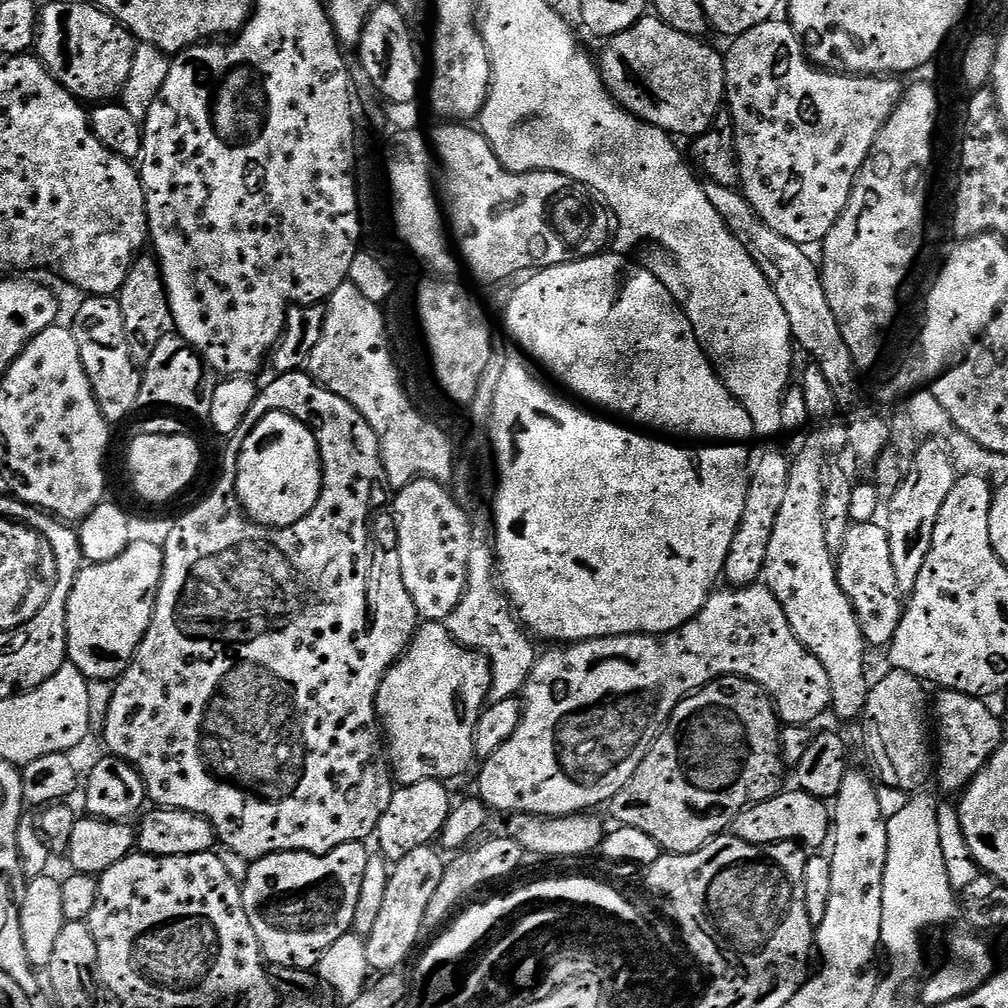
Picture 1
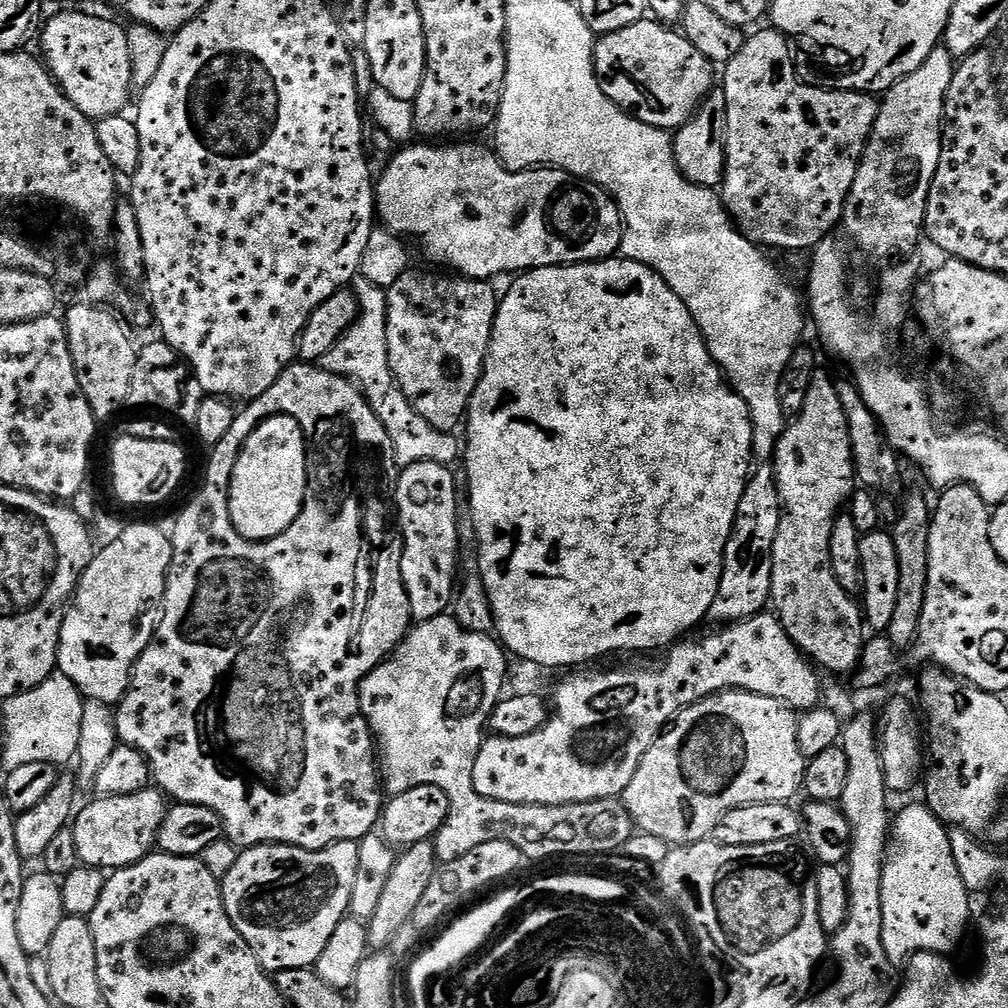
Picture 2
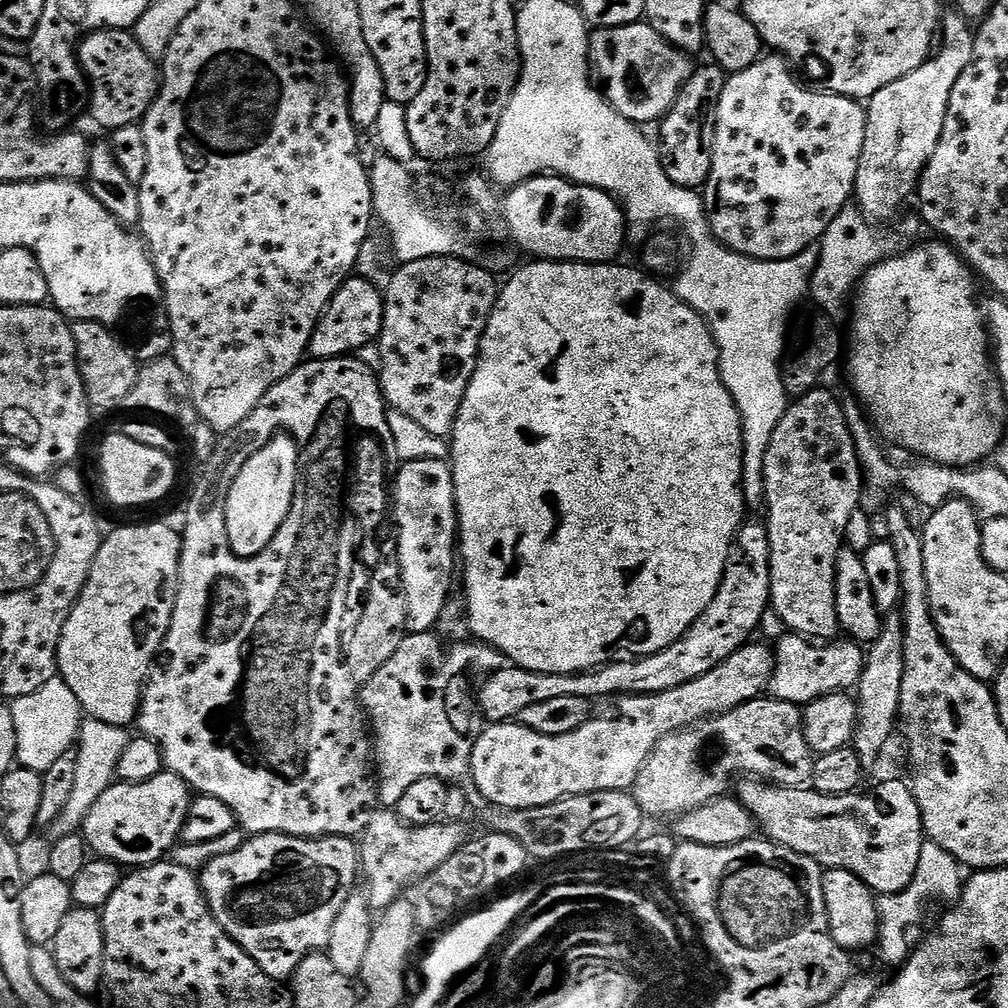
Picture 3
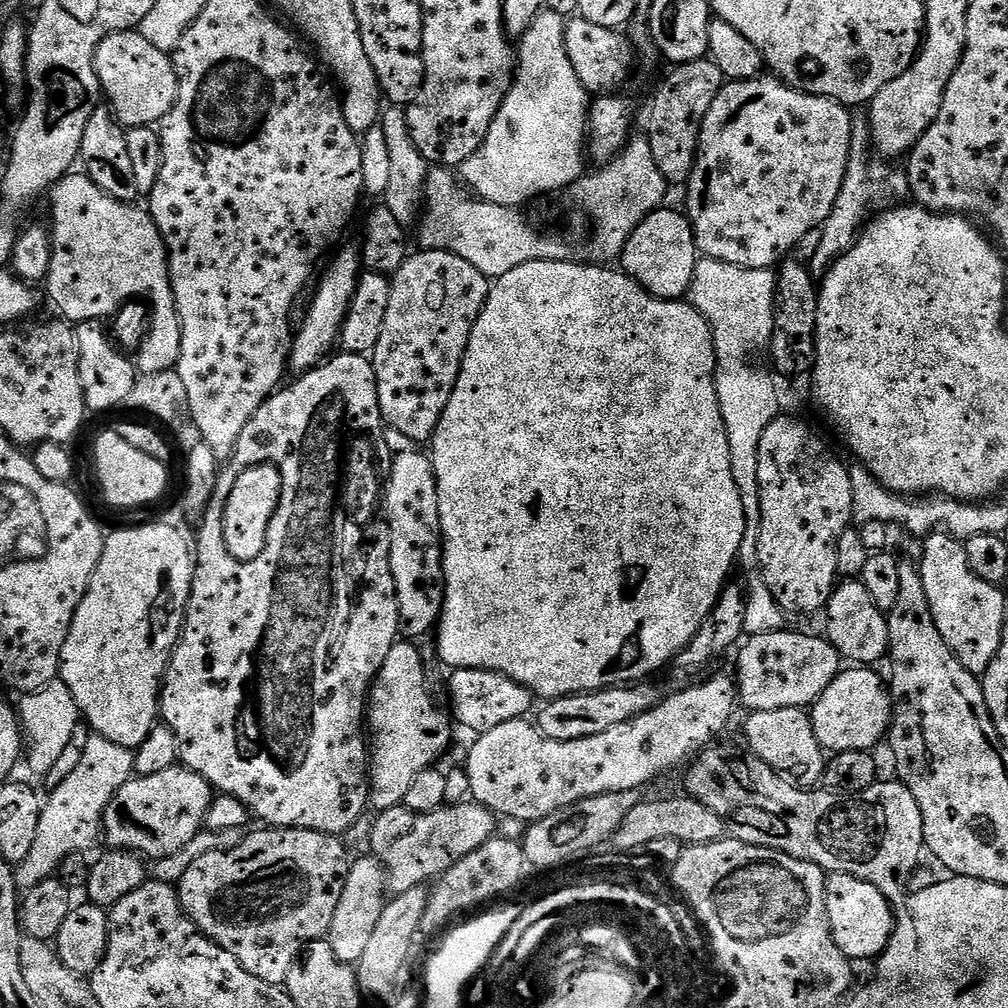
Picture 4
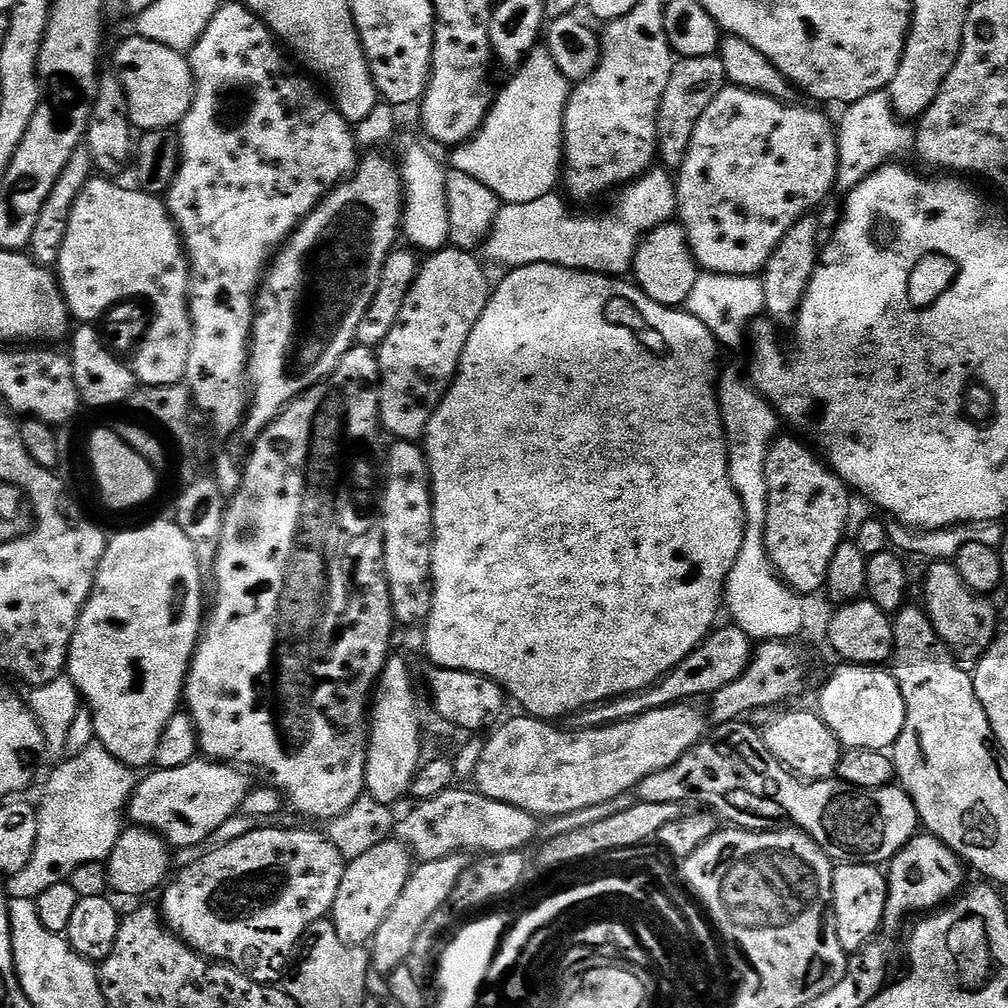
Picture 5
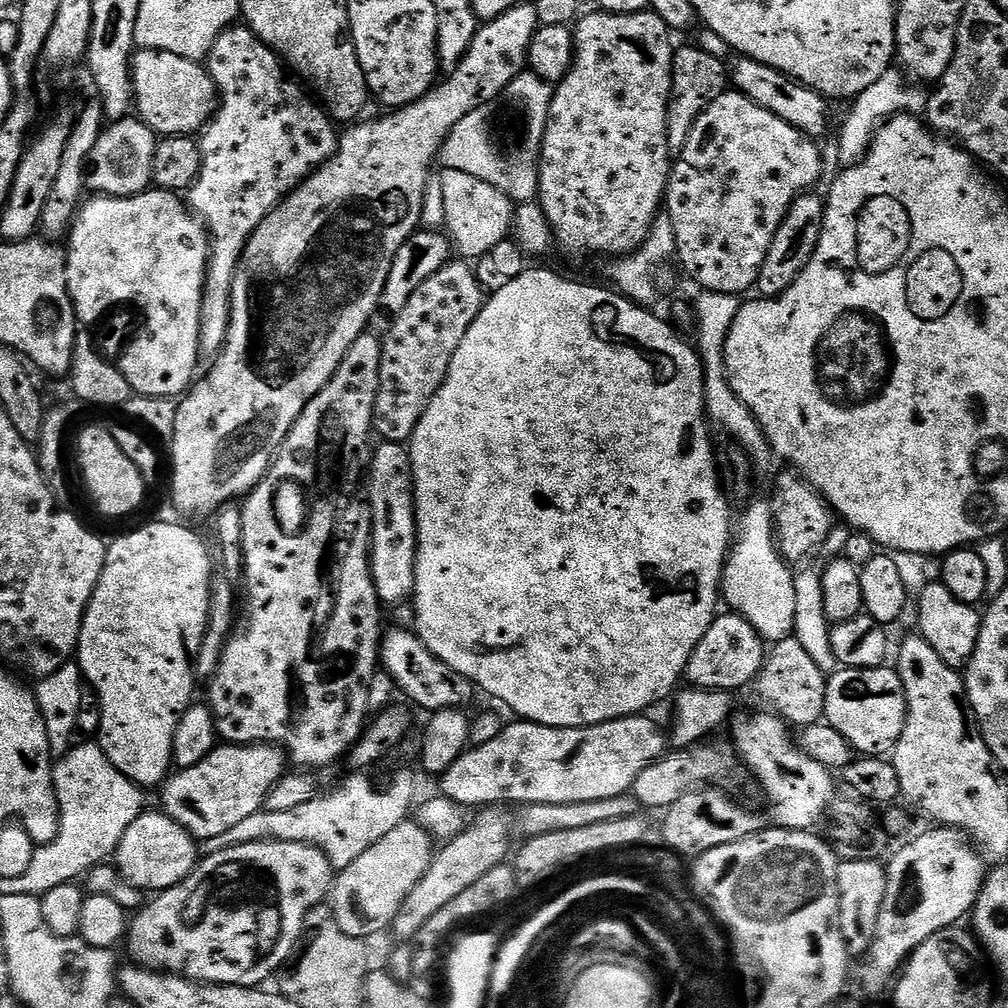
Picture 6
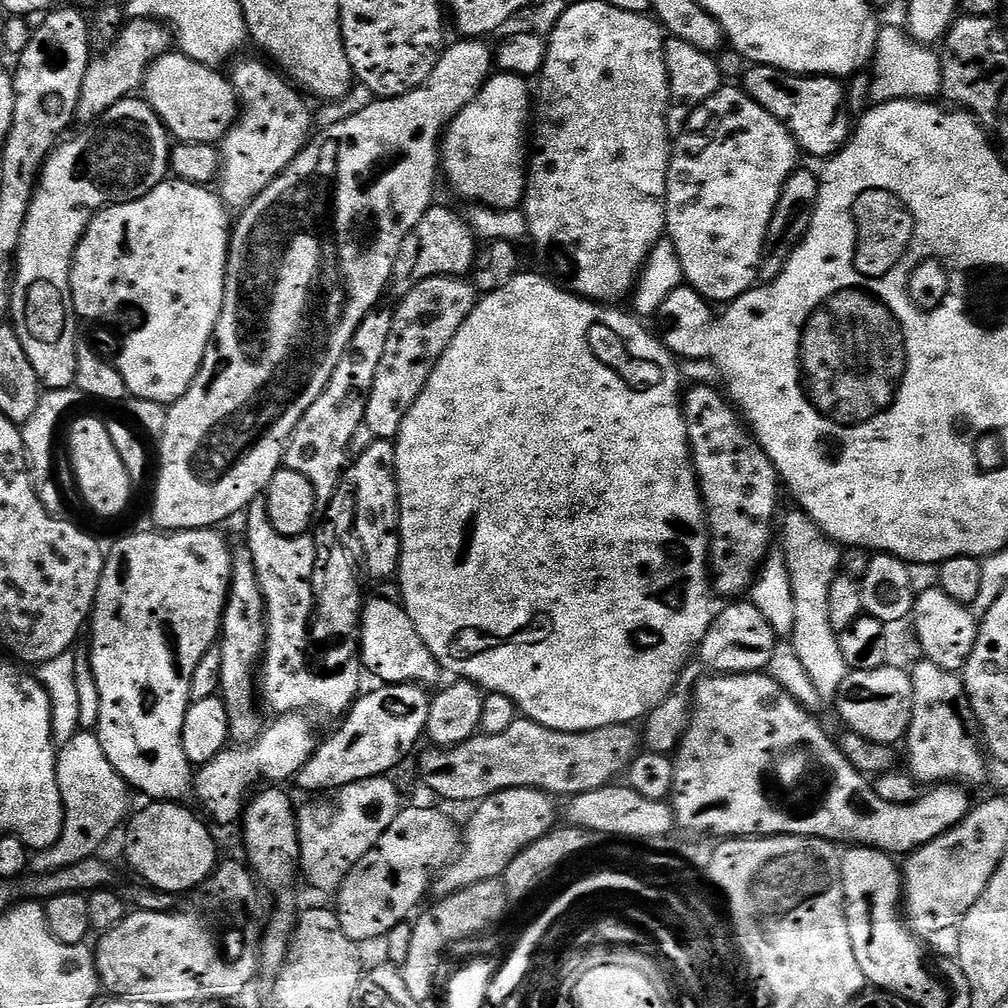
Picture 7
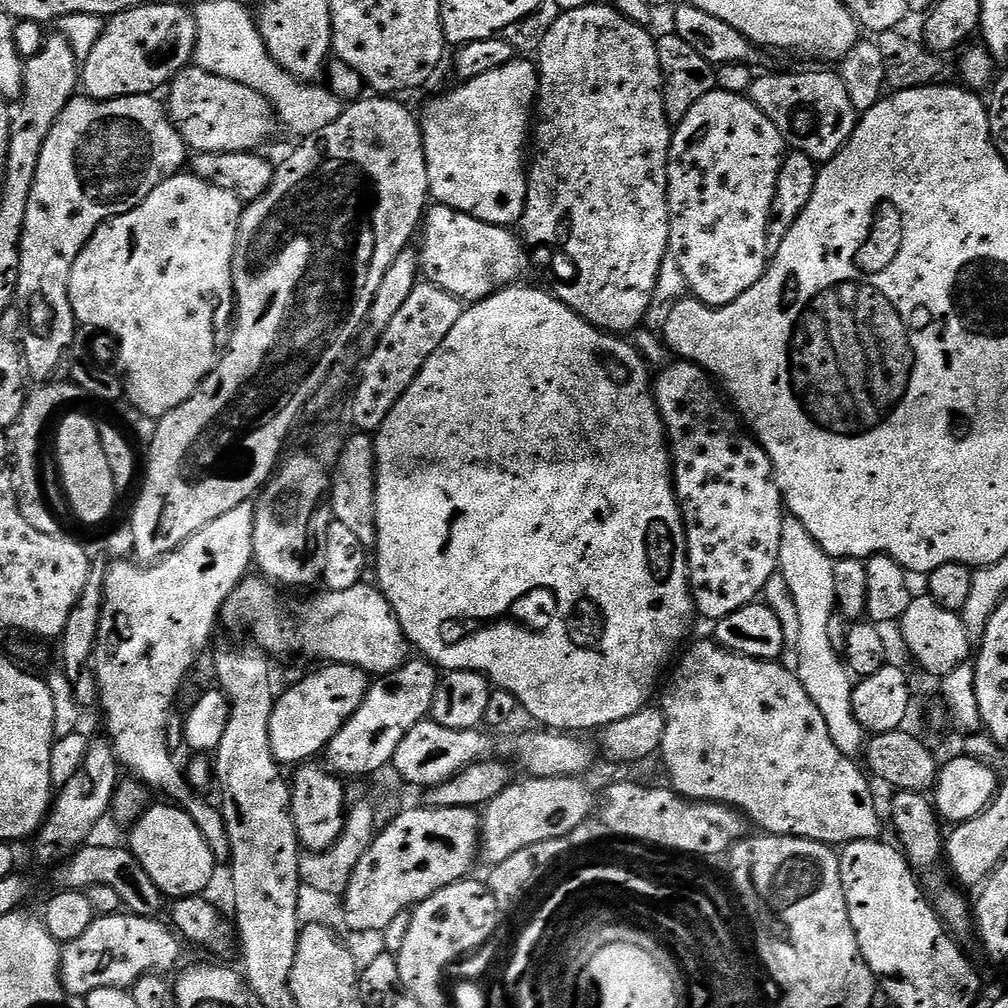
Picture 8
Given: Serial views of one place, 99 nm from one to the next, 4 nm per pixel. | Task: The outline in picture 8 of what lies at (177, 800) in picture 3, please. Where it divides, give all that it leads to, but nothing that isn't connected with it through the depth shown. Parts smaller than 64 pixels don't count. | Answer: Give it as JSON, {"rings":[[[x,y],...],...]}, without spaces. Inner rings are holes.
{"rings":[[[352,664],[320,666],[317,672],[304,676],[293,688],[279,693],[270,718],[269,734],[273,754],[281,765],[299,766],[316,758],[327,749],[328,743],[342,730],[342,726],[362,706],[368,692],[369,673]]]}

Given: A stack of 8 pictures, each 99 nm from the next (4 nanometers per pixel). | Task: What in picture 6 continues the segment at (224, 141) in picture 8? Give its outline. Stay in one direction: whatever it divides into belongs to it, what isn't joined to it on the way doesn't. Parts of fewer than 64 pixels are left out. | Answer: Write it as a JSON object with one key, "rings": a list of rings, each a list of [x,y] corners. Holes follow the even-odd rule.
{"rings":[[[153,48],[139,49],[133,55],[132,90],[135,115],[161,137],[199,133],[218,103],[216,84],[203,63]]]}

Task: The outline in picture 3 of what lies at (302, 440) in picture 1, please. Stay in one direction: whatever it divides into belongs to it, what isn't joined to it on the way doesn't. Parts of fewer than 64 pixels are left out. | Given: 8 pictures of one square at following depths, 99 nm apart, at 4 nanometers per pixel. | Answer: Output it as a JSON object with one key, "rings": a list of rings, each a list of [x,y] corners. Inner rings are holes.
{"rings":[[[280,433],[241,467],[224,502],[224,525],[231,552],[254,557],[273,540],[293,502],[297,480],[297,446],[289,433]]]}

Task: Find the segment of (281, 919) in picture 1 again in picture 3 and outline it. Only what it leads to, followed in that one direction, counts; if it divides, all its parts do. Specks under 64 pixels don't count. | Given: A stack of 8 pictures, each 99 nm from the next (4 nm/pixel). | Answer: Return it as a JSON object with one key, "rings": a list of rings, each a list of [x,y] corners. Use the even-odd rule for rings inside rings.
{"rings":[[[271,832],[253,835],[237,846],[232,853],[215,857],[198,872],[200,889],[204,891],[213,918],[258,962],[268,976],[281,982],[287,981],[299,964],[312,952],[327,949],[330,930],[338,910],[346,906],[358,884],[358,844],[347,836],[287,836]]]}

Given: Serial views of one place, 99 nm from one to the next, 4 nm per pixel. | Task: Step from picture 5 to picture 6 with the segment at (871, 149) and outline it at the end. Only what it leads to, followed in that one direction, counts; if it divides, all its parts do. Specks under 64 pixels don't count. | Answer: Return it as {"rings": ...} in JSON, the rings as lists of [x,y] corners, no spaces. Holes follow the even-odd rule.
{"rings":[[[893,66],[888,72],[874,82],[874,86],[866,86],[862,94],[858,94],[855,100],[851,101],[848,117],[844,120],[844,125],[840,128],[840,160],[841,165],[851,166],[860,162],[872,139],[876,136],[876,131],[884,125],[885,120],[892,119],[893,116],[901,114],[920,114],[928,107],[929,93],[923,92],[899,67]]]}

